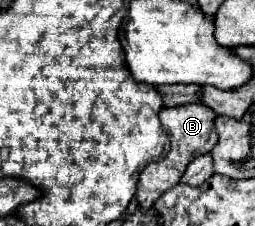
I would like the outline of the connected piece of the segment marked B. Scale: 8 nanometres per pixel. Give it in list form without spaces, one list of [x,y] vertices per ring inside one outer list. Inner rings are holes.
[[[201,102],[183,104],[183,106],[175,106],[175,108],[161,108],[159,120],[161,120],[165,134],[171,140],[171,150],[163,160],[147,164],[147,168],[141,172],[139,184],[137,184],[137,194],[135,194],[141,210],[149,210],[151,204],[155,204],[155,200],[163,192],[167,192],[169,188],[179,184],[181,174],[185,172],[187,164],[193,158],[197,158],[201,154],[209,154],[213,150],[213,146],[217,144],[217,134],[213,130],[213,118],[215,118],[215,114]]]

